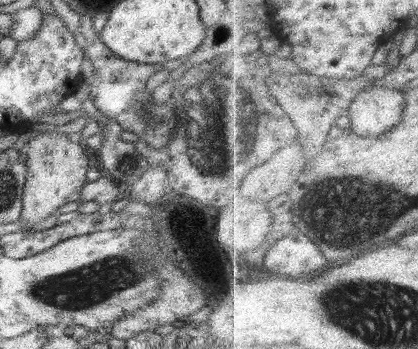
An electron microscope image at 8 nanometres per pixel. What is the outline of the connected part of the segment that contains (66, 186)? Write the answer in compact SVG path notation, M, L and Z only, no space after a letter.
M42 133L26 143L27 167L25 186L23 187L23 200L19 221L23 223L38 223L59 213L58 209L64 203L78 201L81 189L87 181L87 171L90 161L86 156L84 142L72 142L64 133Z

